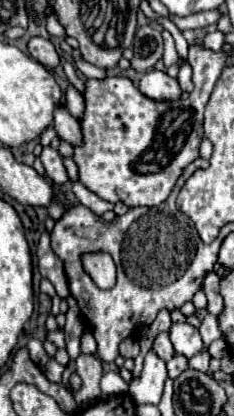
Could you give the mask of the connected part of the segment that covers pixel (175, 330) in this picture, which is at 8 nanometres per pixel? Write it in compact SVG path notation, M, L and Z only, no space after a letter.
M171 323L169 339L173 343L175 353L185 355L187 359L191 359L193 355L197 355L203 349L203 341L201 341L199 329L191 327L189 323Z

